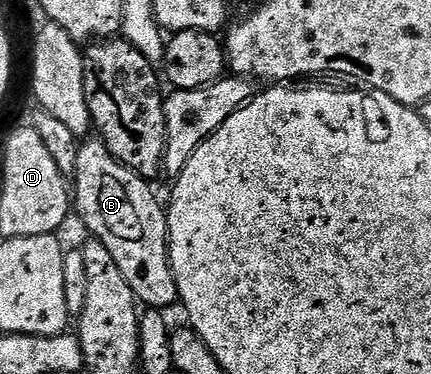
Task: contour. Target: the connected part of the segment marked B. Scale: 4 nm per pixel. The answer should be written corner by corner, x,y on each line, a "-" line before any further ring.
85,139
80,142
77,150
75,166
75,213
81,216
81,221
90,229
92,236
111,251
111,259
123,271
123,279
127,279
127,287
137,296
142,306
151,309
168,310
168,305
177,305
177,284
172,267
169,266
169,223
166,210
157,202
153,189
146,178
131,171
111,151
107,151
105,142
100,139

